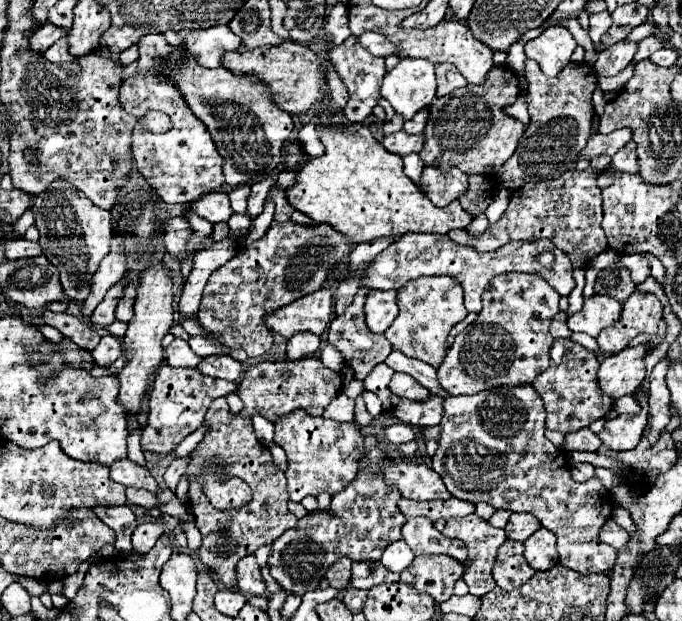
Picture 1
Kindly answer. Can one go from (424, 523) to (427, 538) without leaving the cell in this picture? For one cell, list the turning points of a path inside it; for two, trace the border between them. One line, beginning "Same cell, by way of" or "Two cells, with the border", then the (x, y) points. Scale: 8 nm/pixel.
Same cell, by way of (424, 531)

